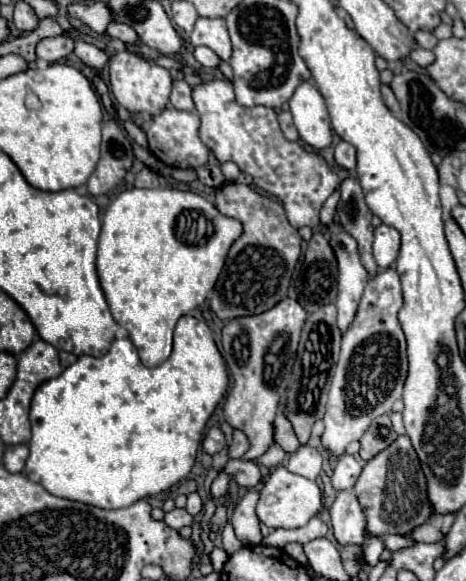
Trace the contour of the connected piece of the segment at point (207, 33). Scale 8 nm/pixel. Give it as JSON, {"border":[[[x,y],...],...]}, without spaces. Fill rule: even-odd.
{"border":[[[200,17],[194,25],[190,41],[192,41],[194,47],[198,47],[198,45],[210,47],[222,61],[228,61],[230,55],[232,55],[232,45],[230,45],[230,39],[228,39],[224,19],[204,19],[204,17]]]}

